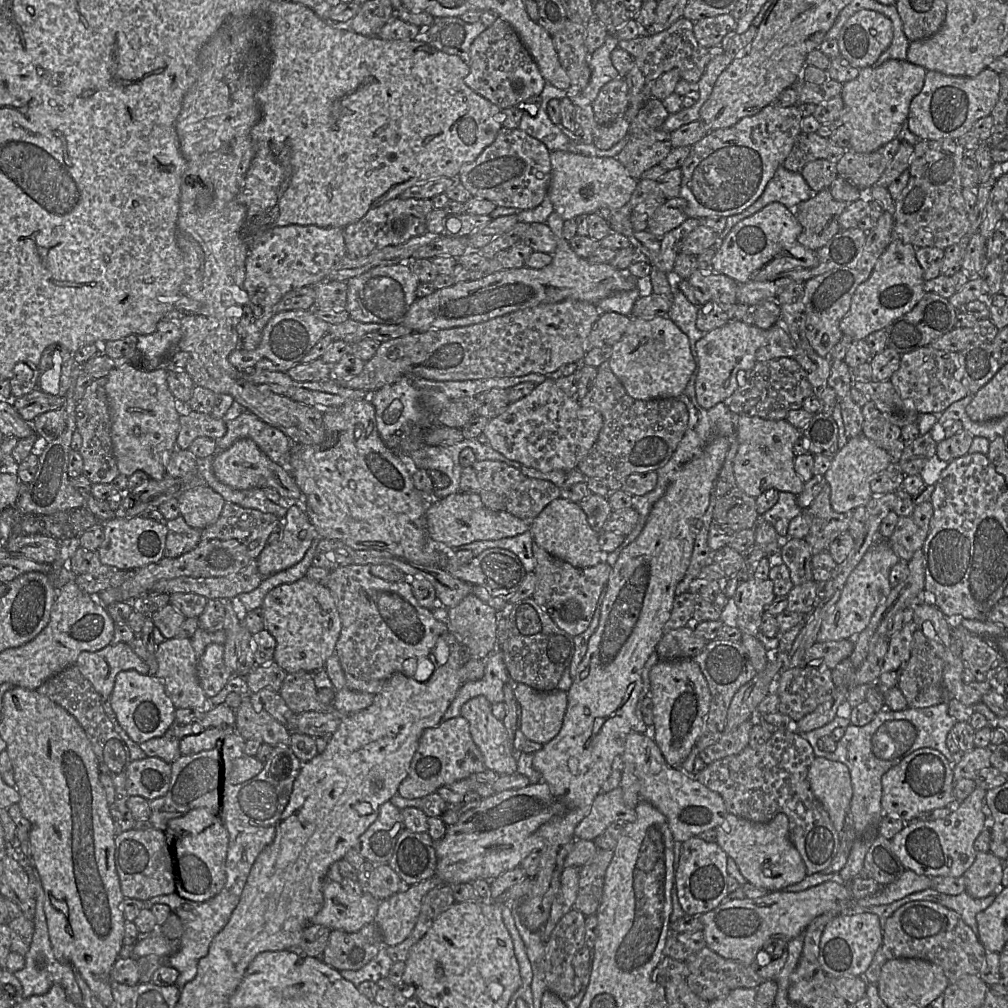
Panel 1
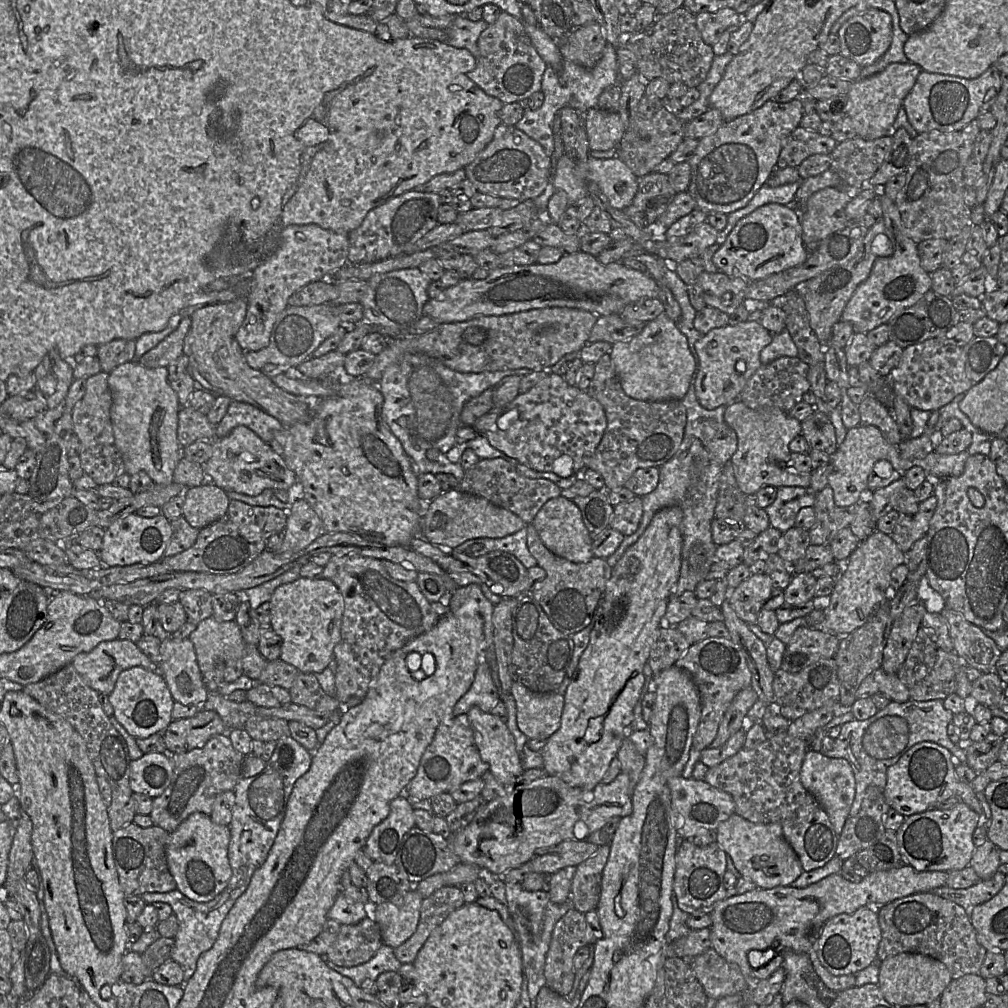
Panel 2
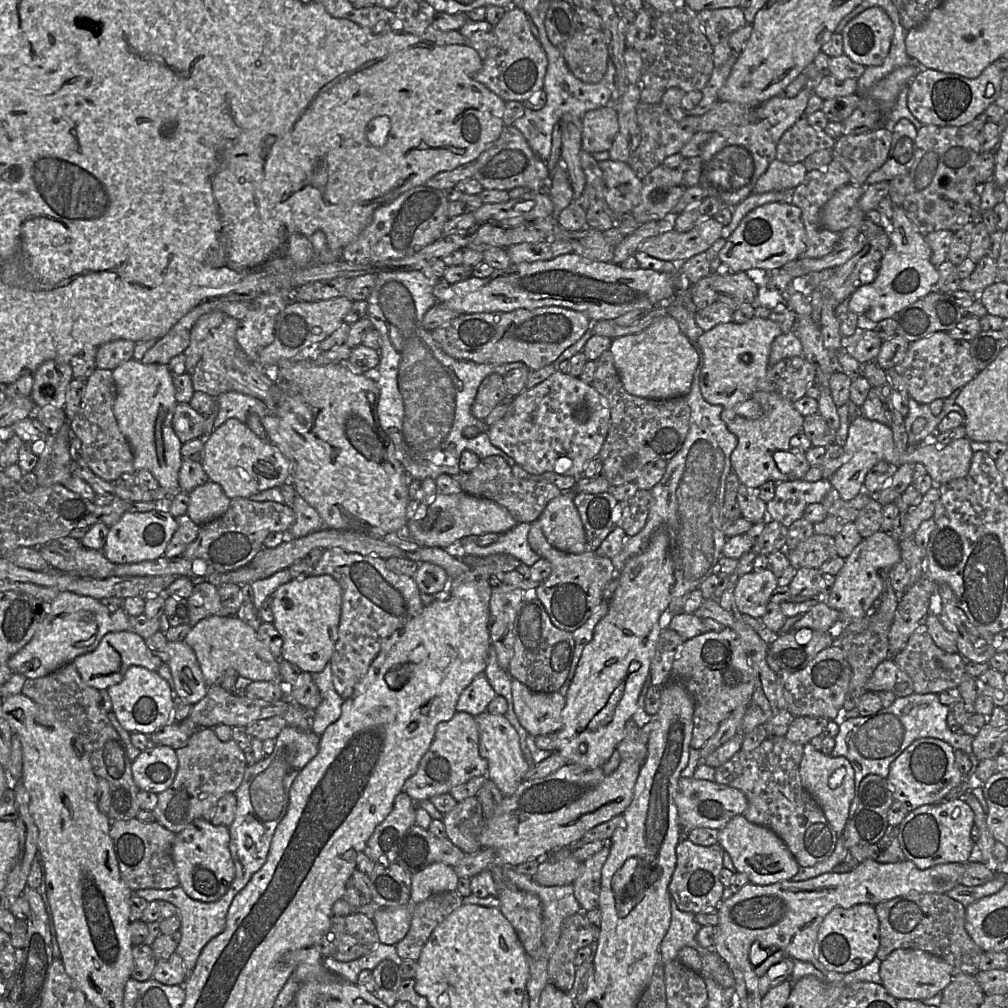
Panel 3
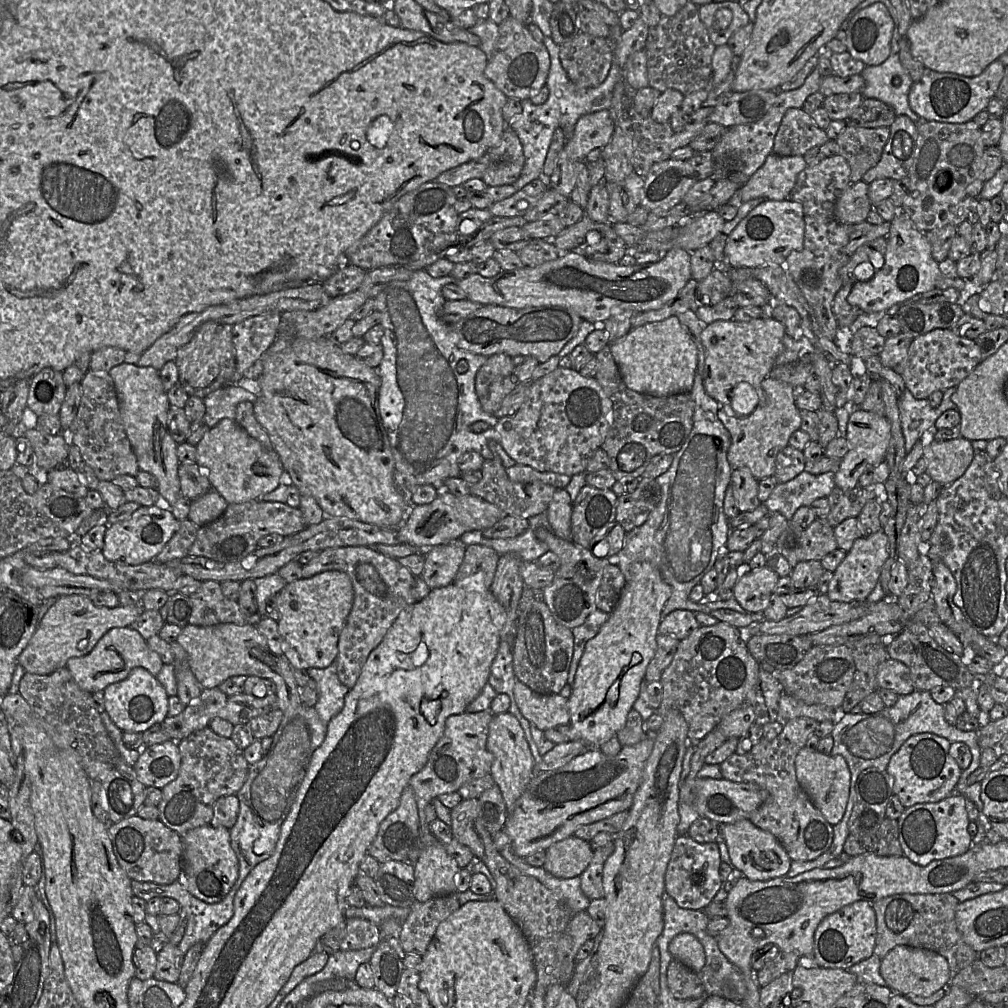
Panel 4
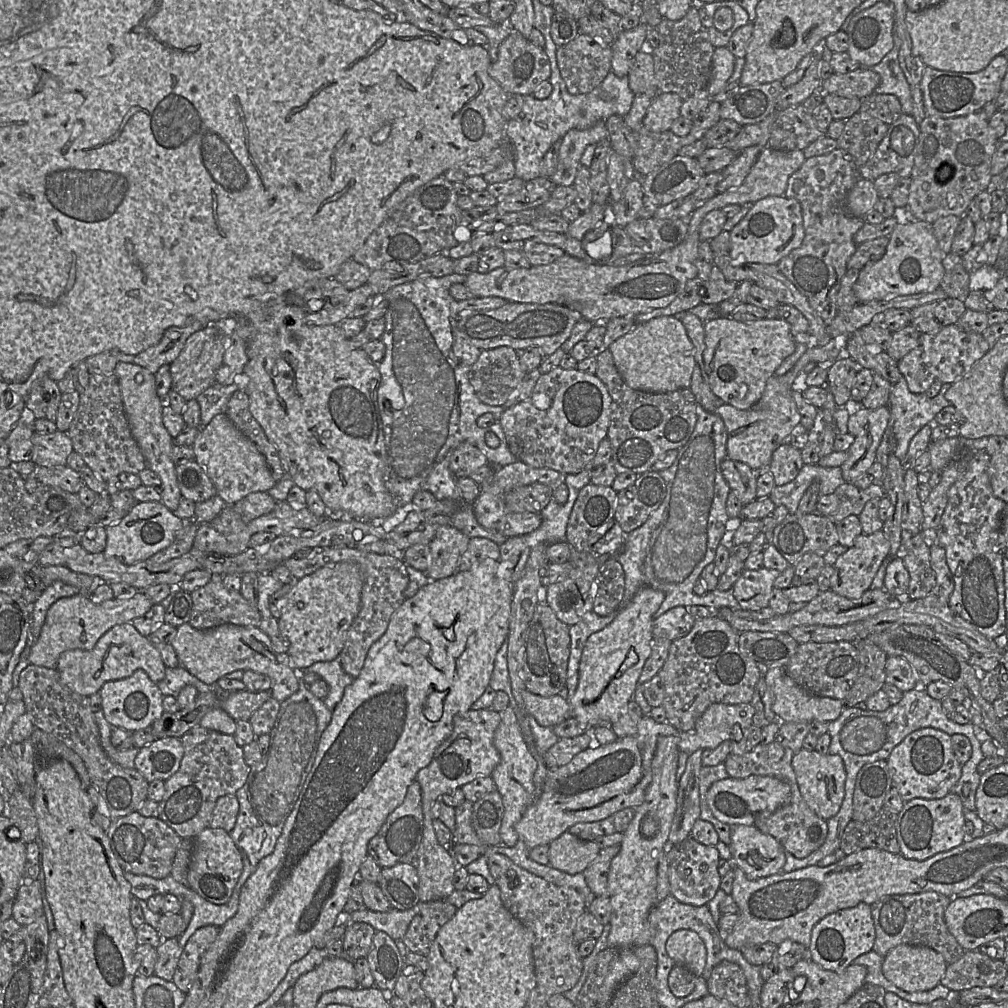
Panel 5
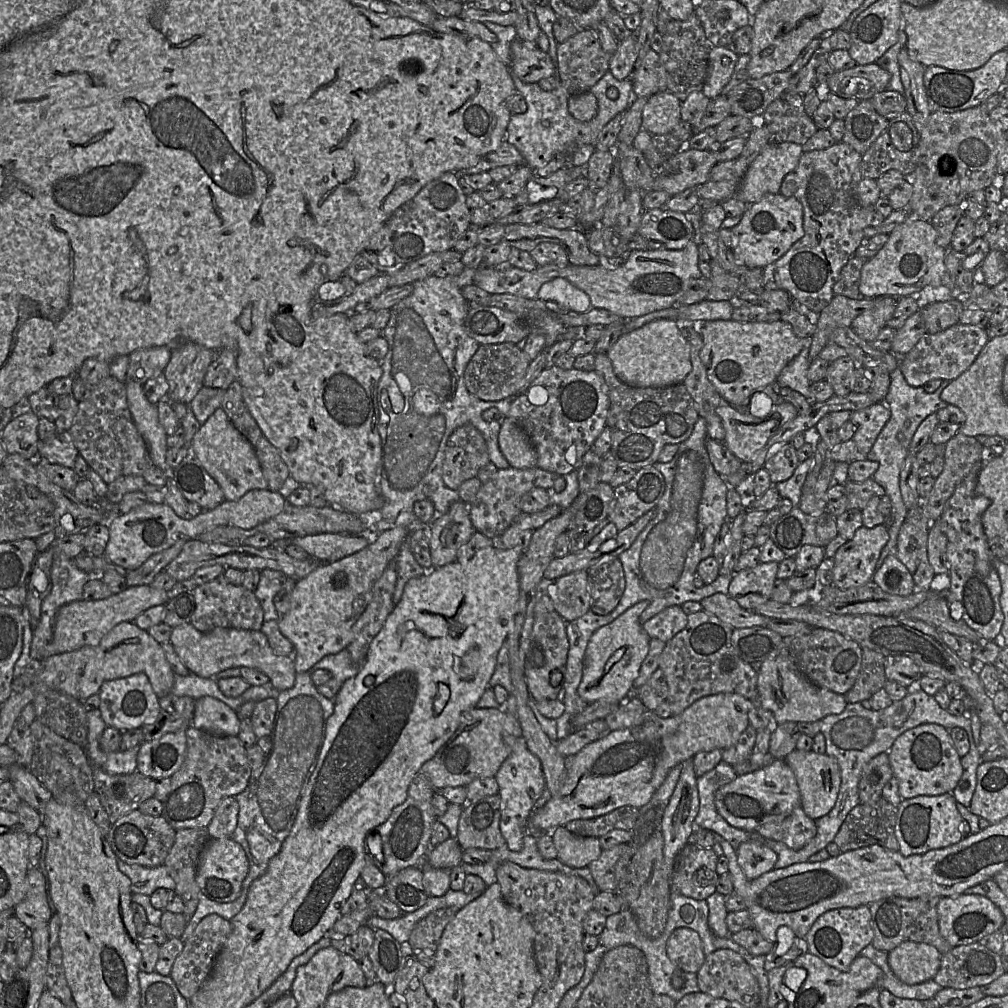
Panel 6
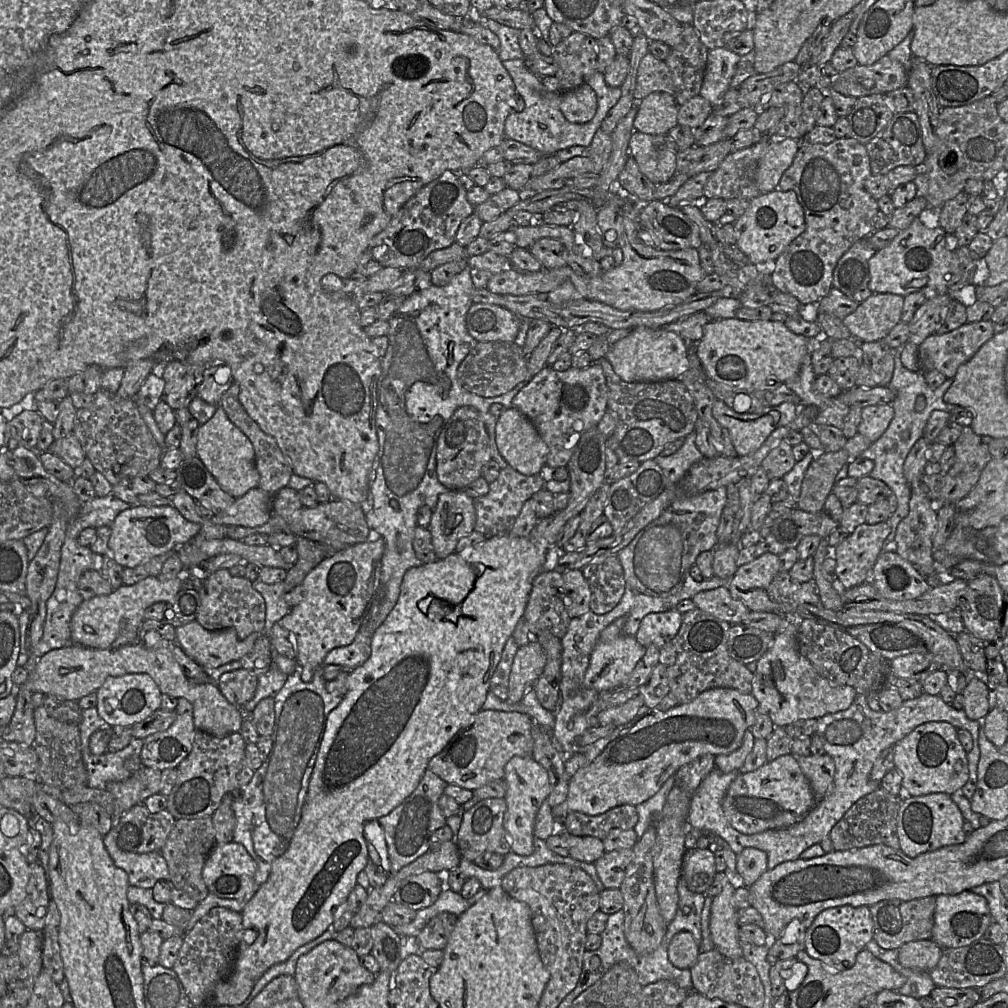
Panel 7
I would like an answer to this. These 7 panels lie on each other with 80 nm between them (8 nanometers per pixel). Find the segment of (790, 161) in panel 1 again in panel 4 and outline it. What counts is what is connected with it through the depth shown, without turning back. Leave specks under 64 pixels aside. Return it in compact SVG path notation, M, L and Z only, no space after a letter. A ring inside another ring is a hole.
M790 108L784 114L774 138L773 153L803 156L809 149L830 140L803 108Z

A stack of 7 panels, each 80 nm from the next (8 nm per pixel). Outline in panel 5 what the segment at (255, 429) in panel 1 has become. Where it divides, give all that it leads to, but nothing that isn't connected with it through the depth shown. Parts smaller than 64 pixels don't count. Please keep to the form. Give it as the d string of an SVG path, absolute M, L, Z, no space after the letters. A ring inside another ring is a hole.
M241 381L230 385L215 383L203 391L196 398L201 410L200 427L206 426L217 414L226 413L229 399L240 388L244 388Z

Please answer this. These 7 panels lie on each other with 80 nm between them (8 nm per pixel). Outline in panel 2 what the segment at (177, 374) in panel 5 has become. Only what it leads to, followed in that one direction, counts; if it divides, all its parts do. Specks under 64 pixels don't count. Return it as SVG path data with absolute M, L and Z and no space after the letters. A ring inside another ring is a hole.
M246 297L230 302L208 304L190 315L191 326L184 339L183 354L188 358L187 373L193 379L195 390L203 390L218 396L227 396L231 400L251 404L276 418L283 427L308 422L313 415L313 404L306 399L292 395L274 384L269 374L251 368L245 358L244 350L237 341L237 332L243 323L247 311Z

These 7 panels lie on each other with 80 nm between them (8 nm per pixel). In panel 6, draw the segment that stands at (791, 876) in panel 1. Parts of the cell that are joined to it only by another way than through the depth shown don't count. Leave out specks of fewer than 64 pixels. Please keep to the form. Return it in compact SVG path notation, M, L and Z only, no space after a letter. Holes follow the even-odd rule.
M753 835L736 849L738 864L749 880L775 869L777 853L764 844L763 839L760 835Z

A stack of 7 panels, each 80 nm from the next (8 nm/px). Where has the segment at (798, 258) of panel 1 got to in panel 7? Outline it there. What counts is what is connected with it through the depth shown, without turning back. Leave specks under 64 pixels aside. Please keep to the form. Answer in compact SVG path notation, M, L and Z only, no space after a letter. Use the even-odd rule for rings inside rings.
M775 189L750 200L745 213L734 223L737 247L754 265L774 261L806 229L805 213L792 190Z

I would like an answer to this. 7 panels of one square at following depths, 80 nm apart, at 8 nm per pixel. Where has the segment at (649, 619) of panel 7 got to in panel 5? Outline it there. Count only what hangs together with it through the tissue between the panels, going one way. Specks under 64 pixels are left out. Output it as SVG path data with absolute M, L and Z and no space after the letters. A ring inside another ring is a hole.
M676 606L653 620L653 636L670 641L680 639L689 634L695 620L684 606Z

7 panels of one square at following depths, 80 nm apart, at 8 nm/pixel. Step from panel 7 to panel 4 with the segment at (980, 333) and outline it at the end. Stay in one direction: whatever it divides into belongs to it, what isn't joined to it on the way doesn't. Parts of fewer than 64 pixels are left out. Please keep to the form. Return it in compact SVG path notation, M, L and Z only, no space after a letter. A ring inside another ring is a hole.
M935 329L913 339L907 356L893 369L902 376L906 388L917 399L928 399L935 391L957 387L981 362L980 350L973 339L956 335L952 329Z

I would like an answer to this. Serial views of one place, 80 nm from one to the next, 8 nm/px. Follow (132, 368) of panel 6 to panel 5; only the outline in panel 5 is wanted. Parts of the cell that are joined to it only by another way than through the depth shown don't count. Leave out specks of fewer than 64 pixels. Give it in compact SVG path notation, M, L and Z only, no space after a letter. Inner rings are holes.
M191 316L182 327L168 328L158 344L135 356L134 364L155 374L163 365L170 365L183 349L187 339L197 331L203 329L203 323Z

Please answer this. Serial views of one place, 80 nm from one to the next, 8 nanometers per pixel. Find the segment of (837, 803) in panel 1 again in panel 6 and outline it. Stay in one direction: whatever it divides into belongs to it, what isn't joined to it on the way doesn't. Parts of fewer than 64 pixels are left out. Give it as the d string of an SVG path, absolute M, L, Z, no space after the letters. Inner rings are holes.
M795 749L785 758L786 763L793 770L801 795L801 806L807 816L813 820L825 816L834 807L841 785L841 772L837 760L812 750Z

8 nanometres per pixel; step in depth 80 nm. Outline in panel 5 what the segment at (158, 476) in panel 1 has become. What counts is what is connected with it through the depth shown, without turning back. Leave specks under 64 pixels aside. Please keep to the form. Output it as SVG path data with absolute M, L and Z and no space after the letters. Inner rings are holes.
M118 362L114 375L117 377L122 395L125 415L132 433L146 461L146 467L161 479L161 502L174 512L182 498L177 478L176 464L171 458L174 439L162 420L165 400L157 395L155 376L144 367L134 363Z

